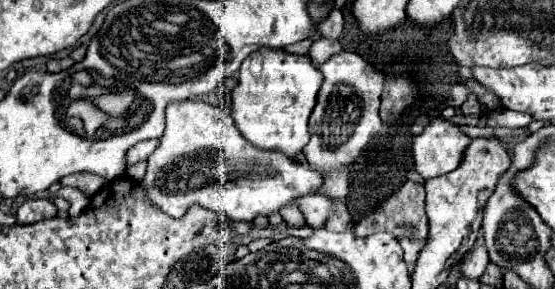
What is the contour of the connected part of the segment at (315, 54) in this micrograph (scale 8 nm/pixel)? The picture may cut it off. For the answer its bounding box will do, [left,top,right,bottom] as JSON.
[308,38,342,66]

